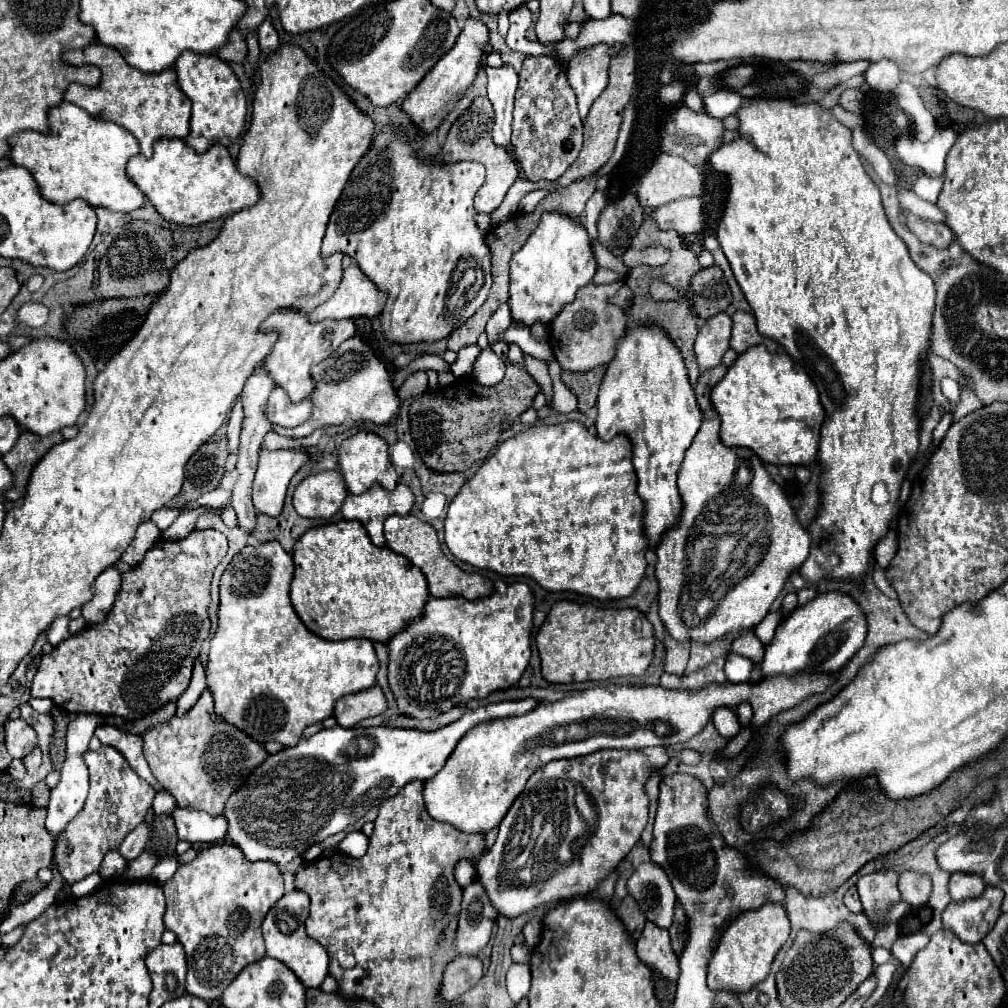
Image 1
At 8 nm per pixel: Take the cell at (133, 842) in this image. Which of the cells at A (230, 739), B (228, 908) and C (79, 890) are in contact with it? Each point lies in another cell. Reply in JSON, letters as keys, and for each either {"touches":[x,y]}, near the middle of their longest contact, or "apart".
{"A":"apart","B":"apart","C":"apart"}

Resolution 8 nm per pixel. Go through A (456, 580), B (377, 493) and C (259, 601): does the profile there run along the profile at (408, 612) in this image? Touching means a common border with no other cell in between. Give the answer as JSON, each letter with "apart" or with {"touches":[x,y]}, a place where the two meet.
{"A":{"touches":[413,565]},"B":{"touches":[366,532]},"C":{"touches":[305,624]}}

